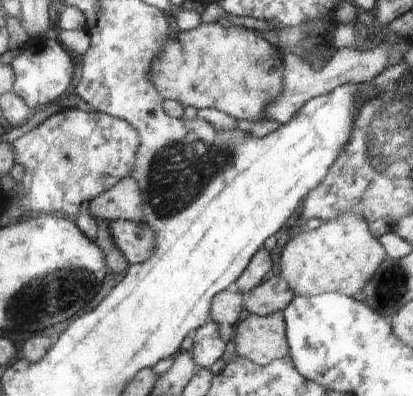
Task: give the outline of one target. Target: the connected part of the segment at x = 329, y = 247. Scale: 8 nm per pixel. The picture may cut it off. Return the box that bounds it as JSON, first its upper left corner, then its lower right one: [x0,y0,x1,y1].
[280,214,384,297]

